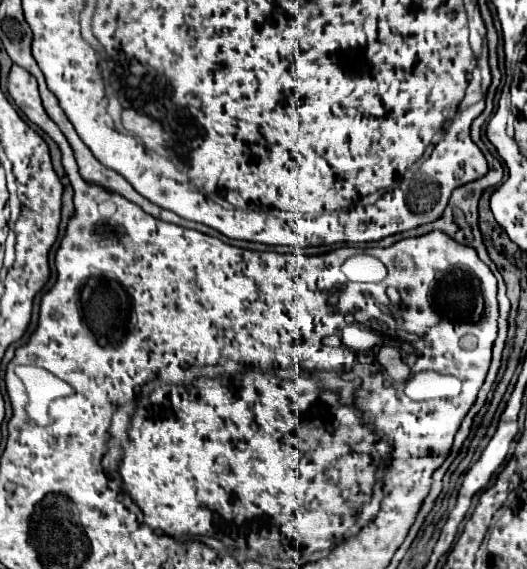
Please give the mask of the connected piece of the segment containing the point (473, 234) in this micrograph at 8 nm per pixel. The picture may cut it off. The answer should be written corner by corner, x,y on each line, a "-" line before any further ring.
488,157
488,167
490,167
490,171
488,171
482,179
464,183
462,187
456,187
456,189
452,191
452,197
450,197
450,201
448,201
448,205
446,205
446,211
442,213
440,219
436,219
434,223
422,225
422,227
414,227
414,229
402,233
402,237
408,237
408,235
410,235
410,237
416,237
416,235
422,235
422,233
440,229
440,231
448,233
452,239
456,239
458,243
464,243
464,245
474,247
474,249
478,251
480,259
490,259
490,257
488,257
488,251
486,251
486,247
484,247
484,243
482,243
480,229
478,229
478,199
480,199
480,195
482,195
482,191
484,191
486,187
492,187
492,185
496,185
496,183
502,181
504,169
502,169
502,165
500,165
500,161
498,161
496,157

